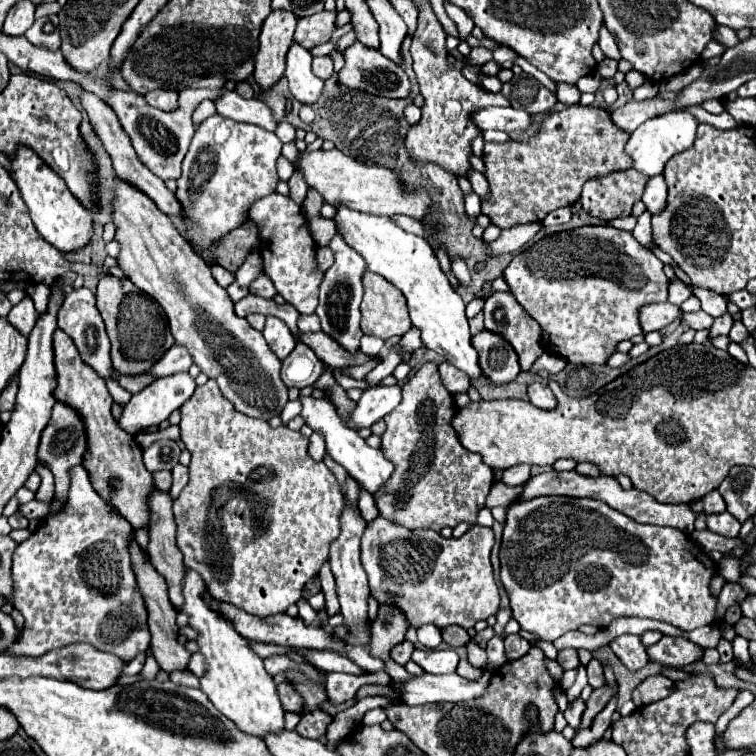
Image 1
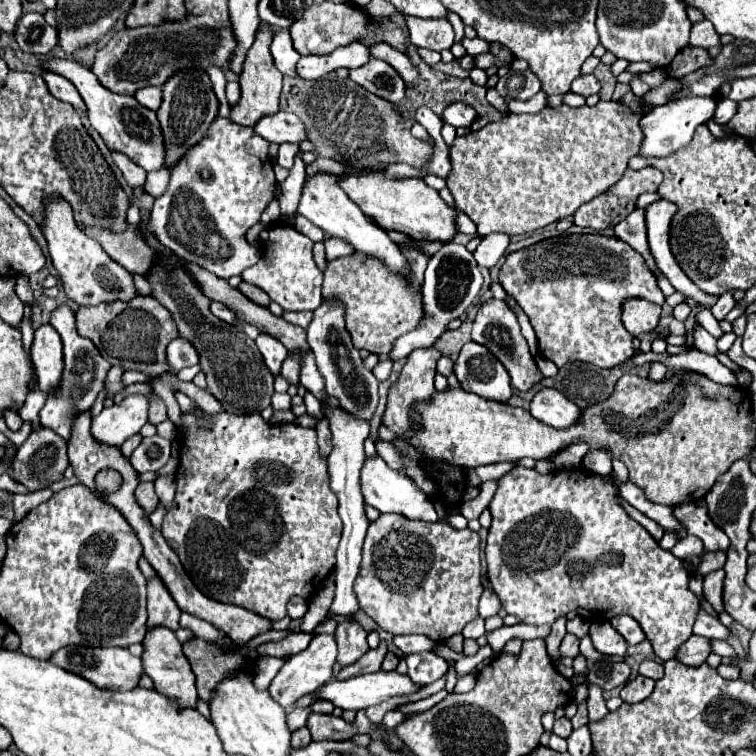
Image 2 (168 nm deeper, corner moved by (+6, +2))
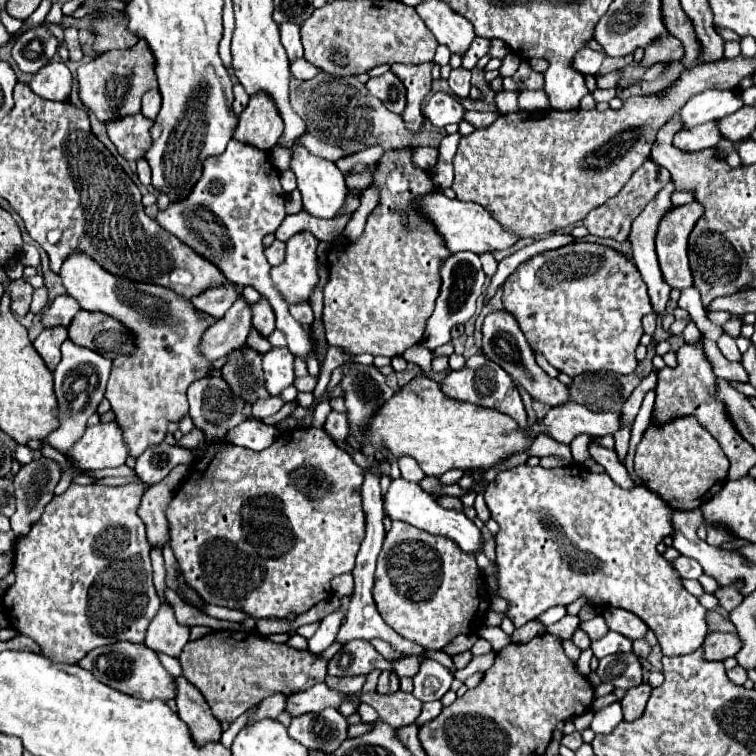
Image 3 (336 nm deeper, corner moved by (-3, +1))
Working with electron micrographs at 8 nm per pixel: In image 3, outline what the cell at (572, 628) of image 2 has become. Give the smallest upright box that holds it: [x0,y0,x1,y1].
[548,615,580,639]

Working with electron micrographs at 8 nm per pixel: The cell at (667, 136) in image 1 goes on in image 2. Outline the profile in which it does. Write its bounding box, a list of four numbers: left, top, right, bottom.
[639,96,719,158]

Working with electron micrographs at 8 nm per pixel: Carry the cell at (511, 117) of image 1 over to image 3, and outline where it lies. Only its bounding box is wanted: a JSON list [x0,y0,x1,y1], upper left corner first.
[424,91,466,127]

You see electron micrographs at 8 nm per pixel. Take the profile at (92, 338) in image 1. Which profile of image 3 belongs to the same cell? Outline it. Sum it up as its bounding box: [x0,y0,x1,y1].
[46,339,112,455]

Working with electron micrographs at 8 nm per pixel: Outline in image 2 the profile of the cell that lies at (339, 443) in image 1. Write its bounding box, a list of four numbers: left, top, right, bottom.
[361,456,437,522]

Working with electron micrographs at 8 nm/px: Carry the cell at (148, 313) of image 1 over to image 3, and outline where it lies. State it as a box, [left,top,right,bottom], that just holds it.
[68,311,134,359]

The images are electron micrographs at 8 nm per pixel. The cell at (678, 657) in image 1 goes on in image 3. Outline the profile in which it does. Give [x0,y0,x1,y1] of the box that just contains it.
[702,633,742,661]

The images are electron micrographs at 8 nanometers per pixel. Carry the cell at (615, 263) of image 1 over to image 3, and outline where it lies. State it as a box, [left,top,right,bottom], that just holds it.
[502,241,654,377]

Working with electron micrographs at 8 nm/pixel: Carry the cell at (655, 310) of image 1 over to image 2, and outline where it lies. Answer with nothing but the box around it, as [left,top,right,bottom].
[623,300,661,336]

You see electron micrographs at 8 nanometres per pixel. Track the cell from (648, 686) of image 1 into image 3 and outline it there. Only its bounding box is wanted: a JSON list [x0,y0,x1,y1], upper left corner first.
[620,683,652,721]

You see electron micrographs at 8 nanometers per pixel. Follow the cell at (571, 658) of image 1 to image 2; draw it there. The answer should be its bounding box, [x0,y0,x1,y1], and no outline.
[559,634,579,658]

